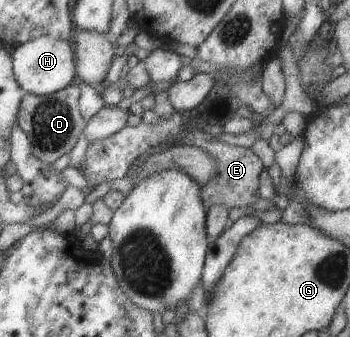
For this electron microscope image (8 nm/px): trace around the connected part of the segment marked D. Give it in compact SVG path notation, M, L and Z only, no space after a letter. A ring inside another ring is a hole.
M73 83L50 95L40 96L25 93L18 106L16 123L26 134L34 158L44 164L52 164L63 154L68 154L74 147L78 136L83 132L85 121L79 112L80 92Z

